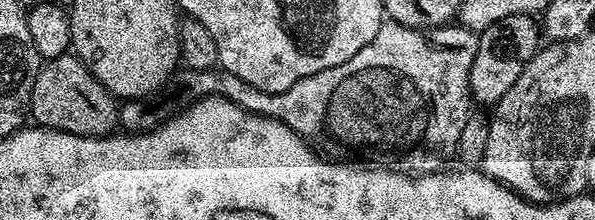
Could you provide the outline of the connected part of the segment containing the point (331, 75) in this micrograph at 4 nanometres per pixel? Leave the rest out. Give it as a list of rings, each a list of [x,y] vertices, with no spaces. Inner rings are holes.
[[[388,19],[380,26],[378,35],[374,35],[374,39],[370,39],[370,43],[366,43],[366,47],[362,47],[362,51],[358,51],[358,55],[353,55],[350,59],[346,59],[346,63],[338,63],[338,67],[330,67],[326,71],[318,71],[314,75],[306,75],[306,79],[298,79],[298,83],[294,83],[294,87],[290,87],[281,93],[258,91],[258,87],[250,87],[250,83],[246,83],[243,79],[238,79],[238,75],[230,75],[230,71],[226,71],[219,67],[208,70],[192,70],[187,67],[181,68],[179,72],[175,74],[171,84],[163,90],[162,96],[159,99],[125,100],[118,109],[118,125],[121,130],[127,131],[129,134],[146,133],[149,129],[157,129],[160,124],[176,116],[181,109],[187,109],[188,106],[193,105],[194,102],[200,100],[202,97],[225,97],[246,111],[257,113],[263,117],[273,117],[282,123],[286,123],[286,127],[293,129],[298,136],[303,137],[304,140],[309,143],[328,140],[337,141],[338,144],[345,145],[345,147],[356,156],[353,158],[363,159],[373,166],[395,167],[399,172],[413,175],[419,175],[421,173],[439,173],[447,166],[444,164],[446,164],[451,157],[454,157],[456,153],[456,144],[458,143],[458,135],[462,133],[462,127],[466,127],[466,119],[470,112],[470,90],[468,87],[470,83],[470,67],[474,63],[474,55],[478,51],[479,42],[480,38],[473,30],[465,29],[464,26],[459,23],[449,23],[435,29],[411,29],[402,23]]]

